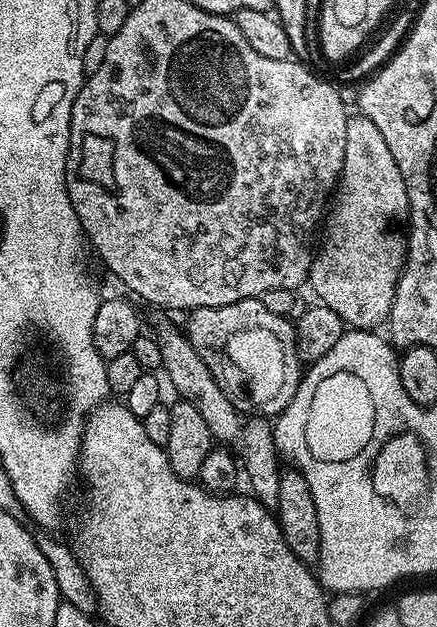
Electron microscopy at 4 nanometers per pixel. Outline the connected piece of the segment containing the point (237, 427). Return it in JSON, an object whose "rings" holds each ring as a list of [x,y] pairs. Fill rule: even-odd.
{"rings":[[[163,329],[160,333],[156,332],[154,338],[161,347],[162,372],[167,372],[172,387],[179,392],[178,396],[193,407],[197,407],[201,419],[205,419],[211,436],[216,442],[227,447],[234,446],[243,434],[244,418],[240,410],[236,409],[235,403],[227,398],[217,379],[213,379],[209,367],[205,367],[205,359],[201,359],[201,355],[193,351],[186,332],[179,330],[178,333],[175,329]]]}

